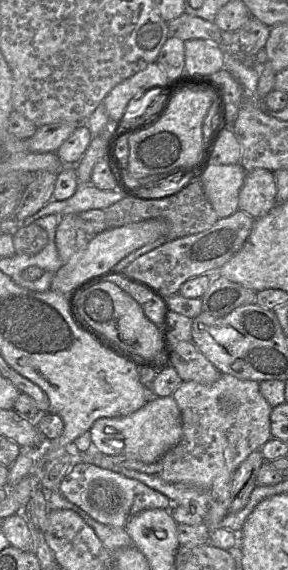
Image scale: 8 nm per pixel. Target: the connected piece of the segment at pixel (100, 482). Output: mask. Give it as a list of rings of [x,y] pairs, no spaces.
[[[75,463],[62,479],[58,490],[67,500],[80,507],[96,521],[120,528],[125,528],[129,519],[143,510],[155,508],[169,510],[171,507],[171,502],[165,495],[141,481],[91,463]]]

